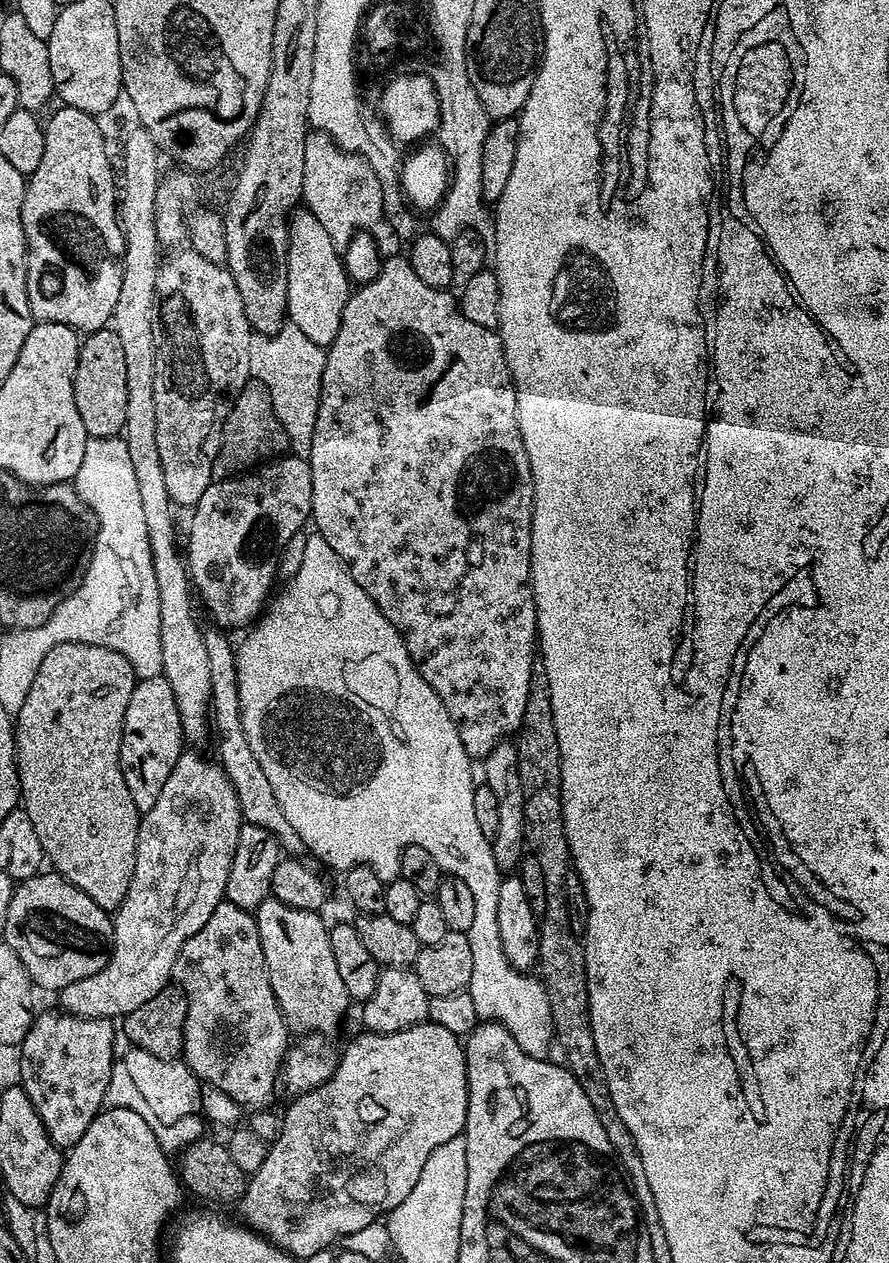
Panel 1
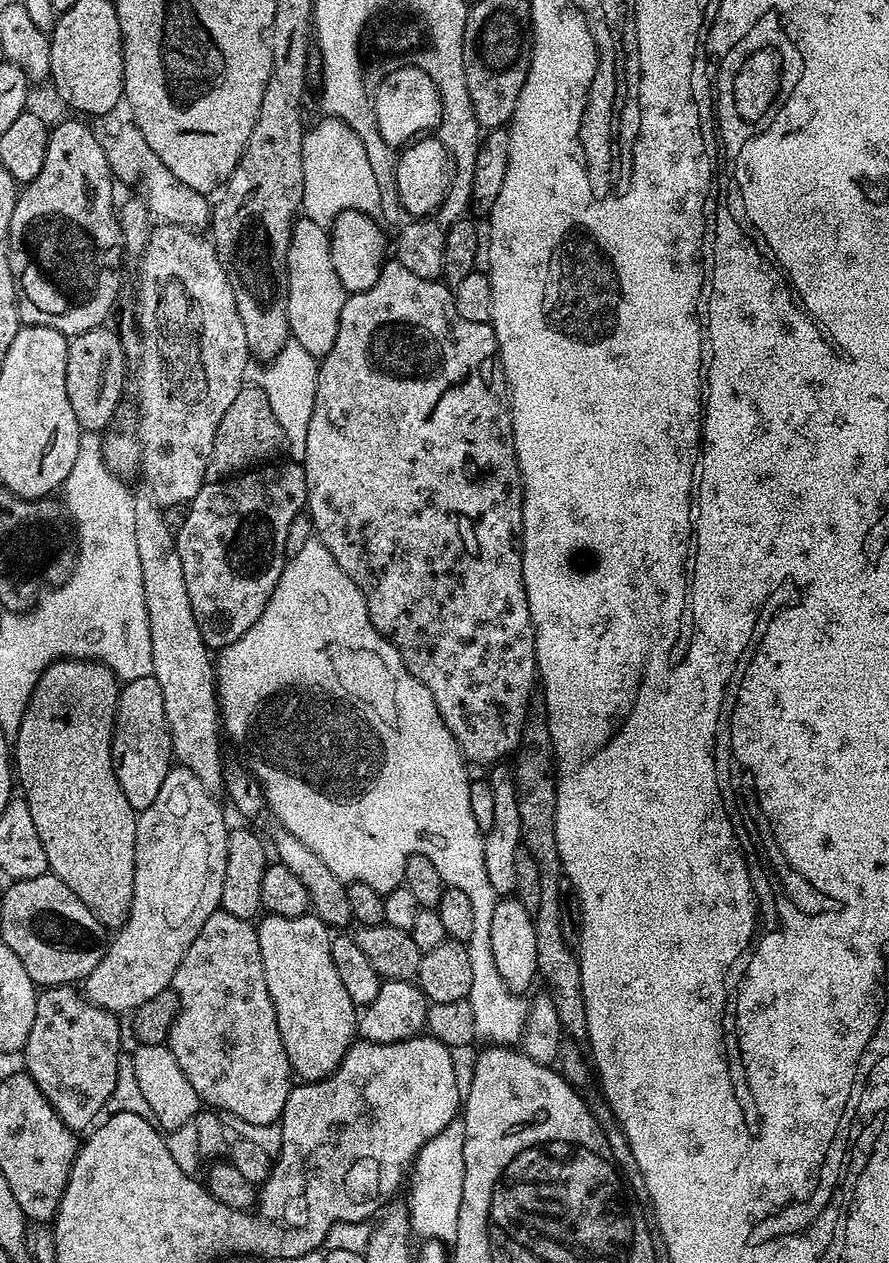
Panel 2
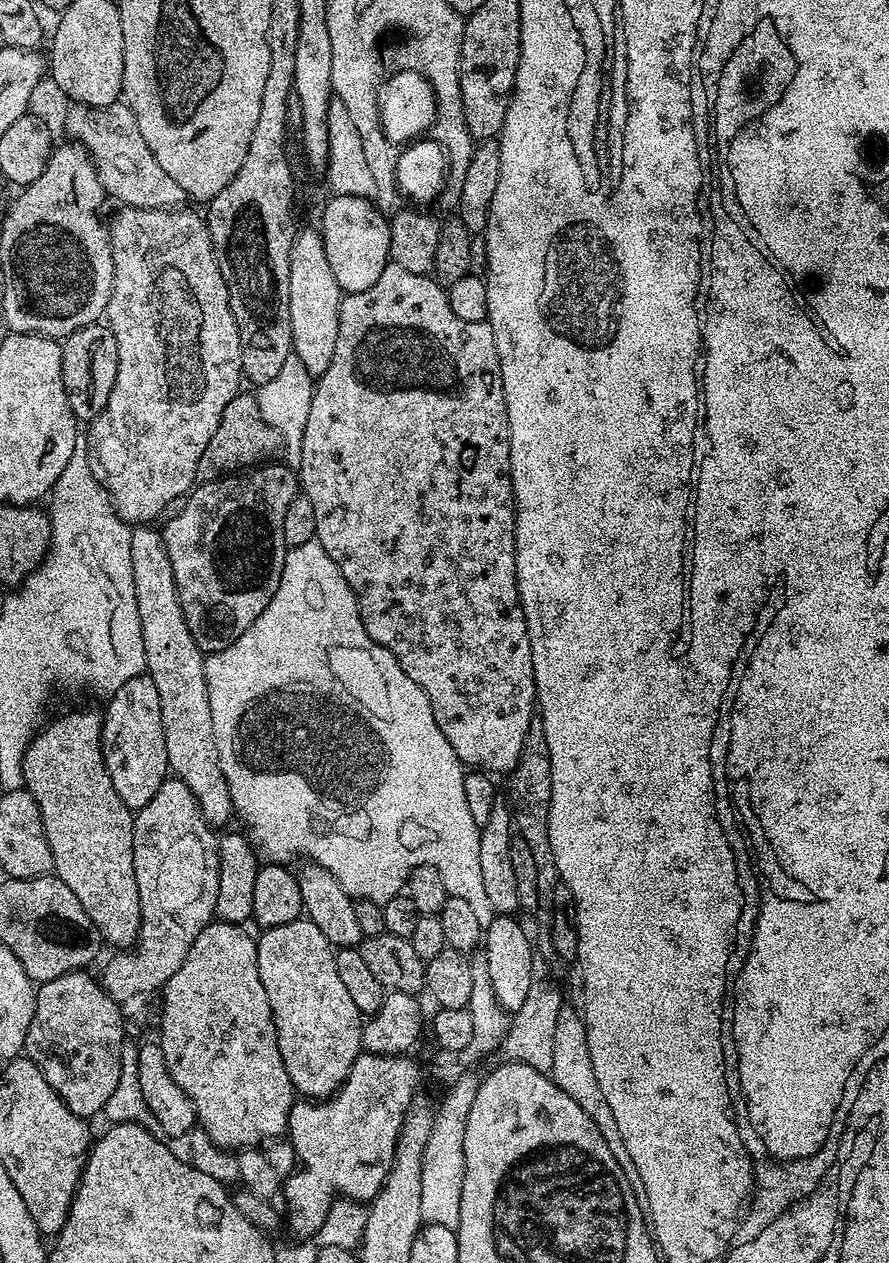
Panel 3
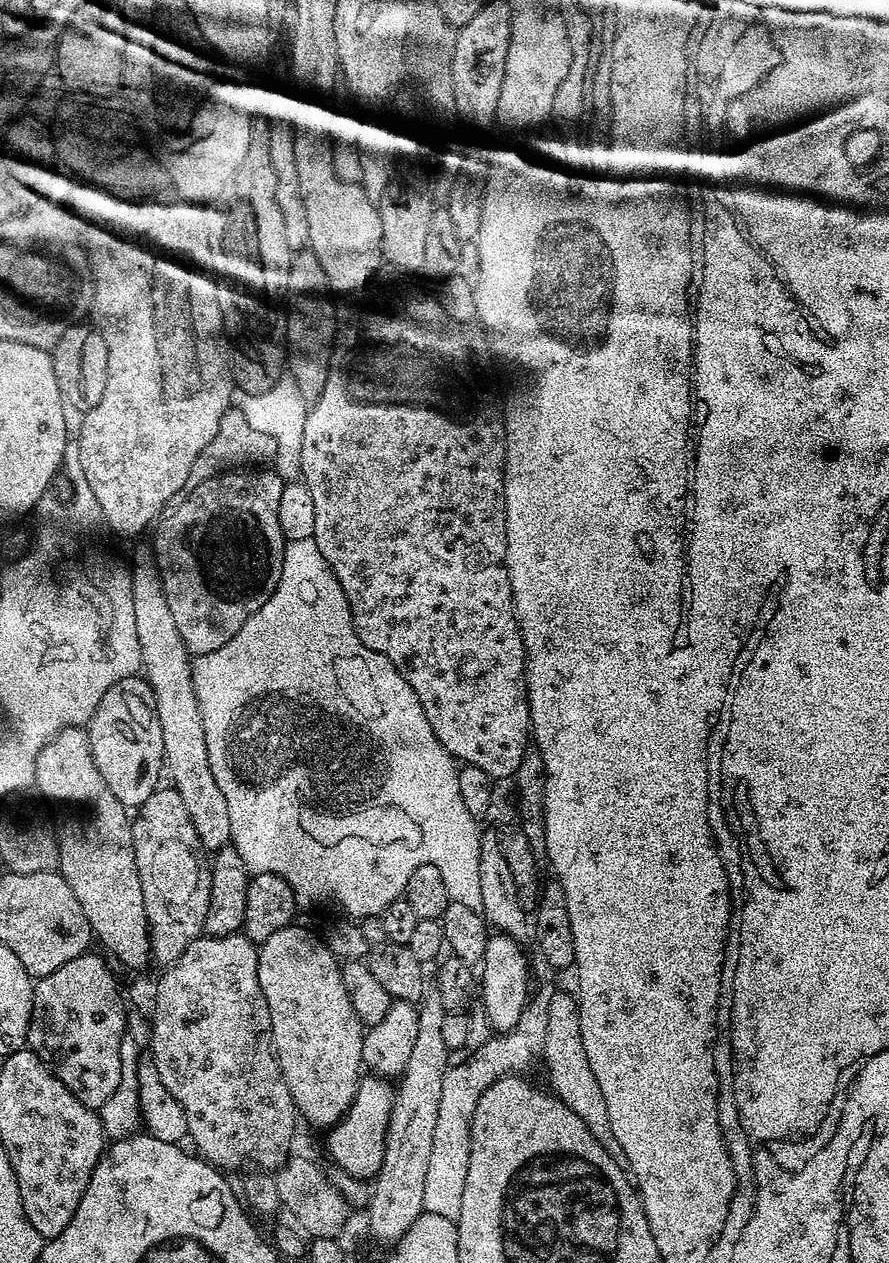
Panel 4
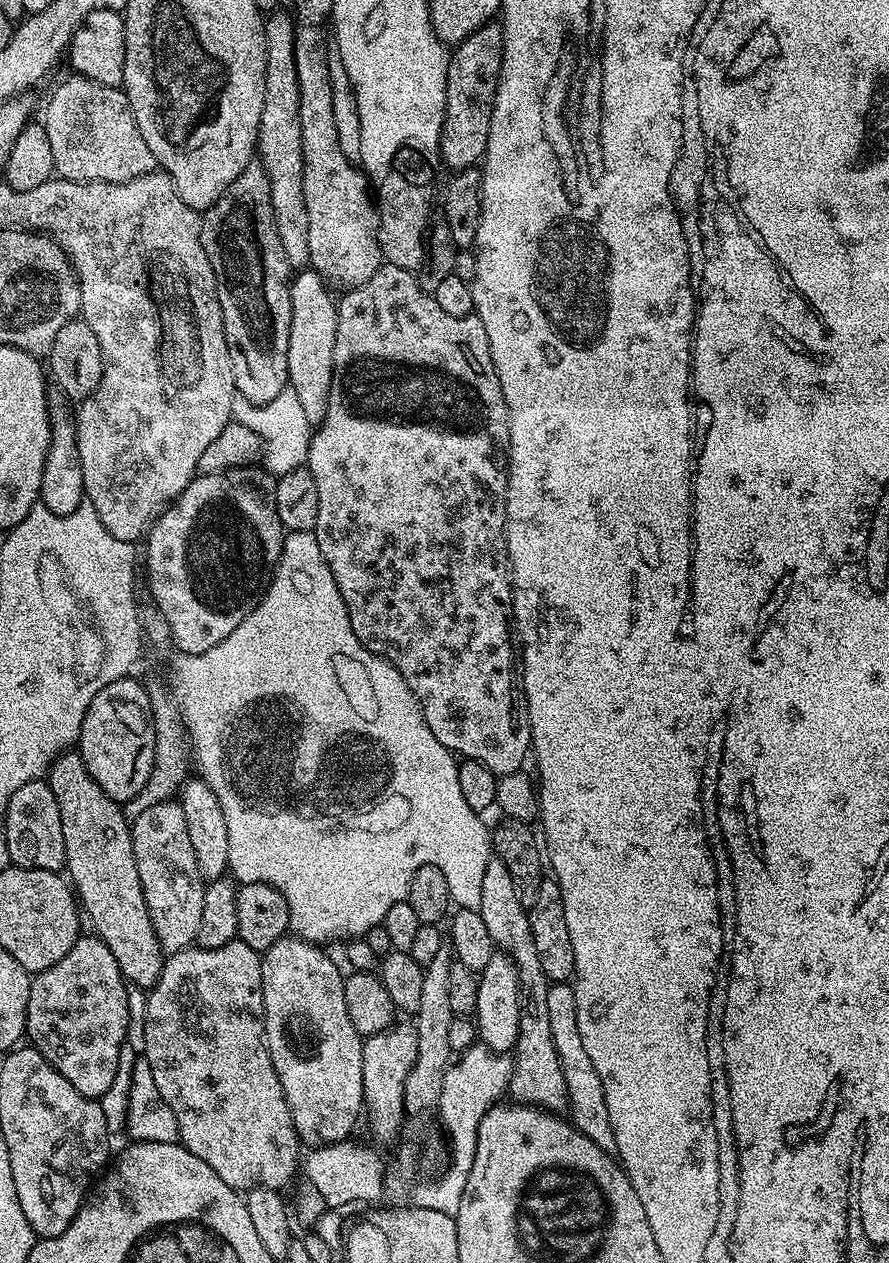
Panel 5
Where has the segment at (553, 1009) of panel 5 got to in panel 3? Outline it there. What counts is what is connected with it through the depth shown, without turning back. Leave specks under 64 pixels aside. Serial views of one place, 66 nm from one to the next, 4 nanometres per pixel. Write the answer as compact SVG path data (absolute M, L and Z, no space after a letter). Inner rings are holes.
M570 1006L562 1007L558 1013L551 1061L553 1066L550 1075L553 1082L562 1090L566 1090L566 1094L570 1094L570 1098L574 1098L574 1102L578 1102L582 1110L586 1110L586 1115L594 1122L594 1126L598 1126L598 1134L606 1138L606 1147L610 1149L610 1154L614 1154L622 1174L626 1174L626 1182L630 1182L630 1190L634 1190L634 1198L641 1206L646 1205L646 1186L642 1186L642 1178L638 1178L638 1170L630 1159L630 1153L626 1150L626 1146L622 1146L622 1134L618 1134L618 1122L614 1118L614 1113L610 1111L606 1097L598 1087L598 1078L594 1075L594 1066L590 1062L590 1046L586 1046L583 1015L577 1009L575 1012Z

